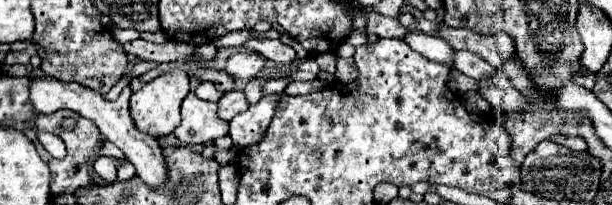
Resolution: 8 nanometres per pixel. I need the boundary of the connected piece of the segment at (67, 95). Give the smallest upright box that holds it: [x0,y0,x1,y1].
[28,66,168,188]

